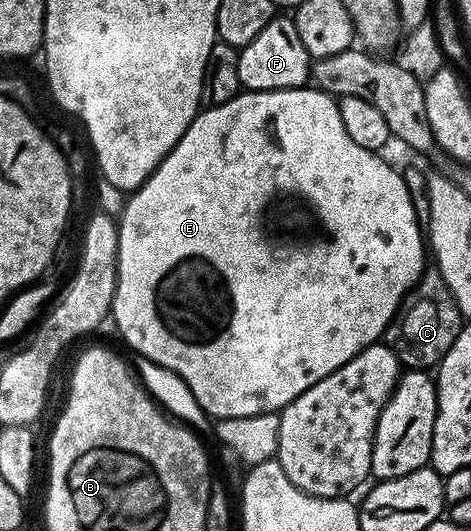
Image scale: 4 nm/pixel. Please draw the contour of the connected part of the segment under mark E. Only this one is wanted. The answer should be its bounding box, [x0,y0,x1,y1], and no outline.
[111,87,426,421]

